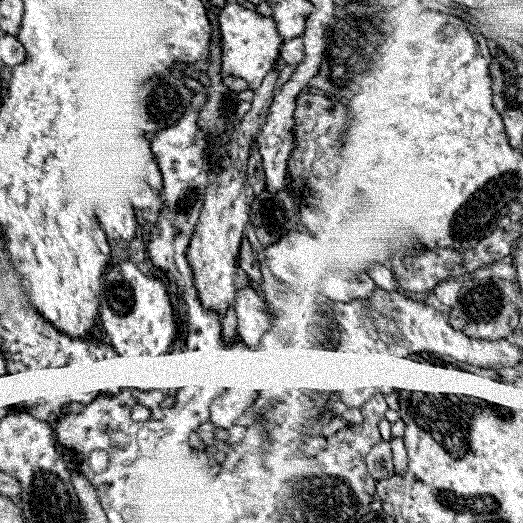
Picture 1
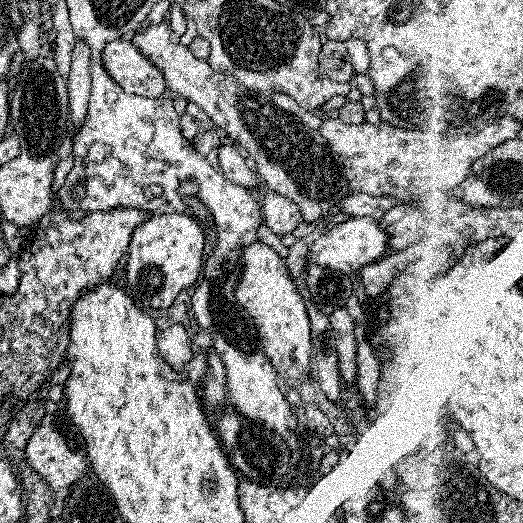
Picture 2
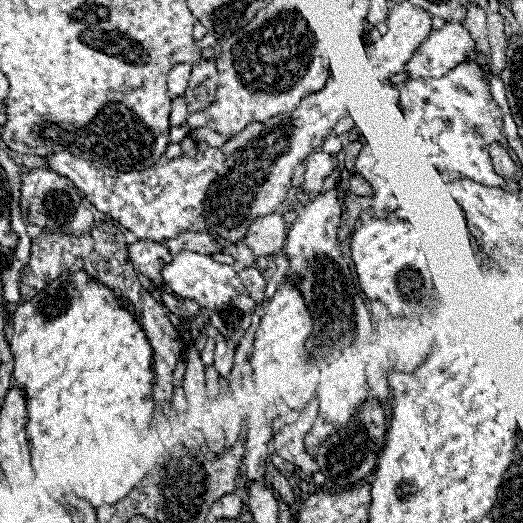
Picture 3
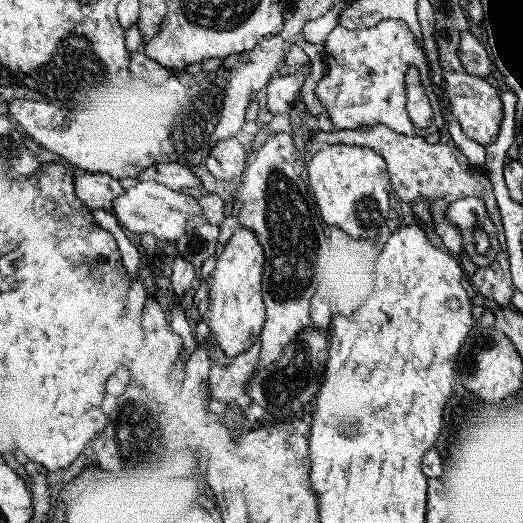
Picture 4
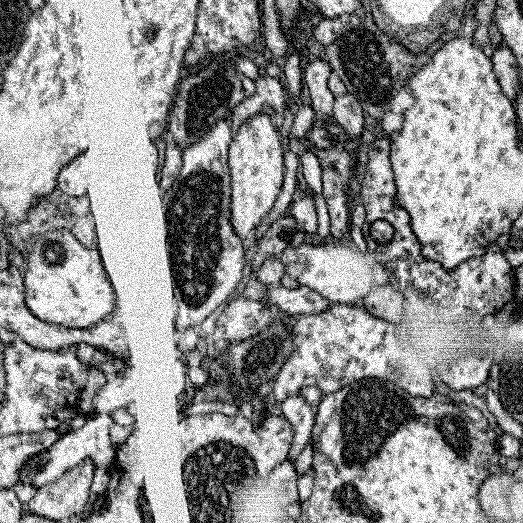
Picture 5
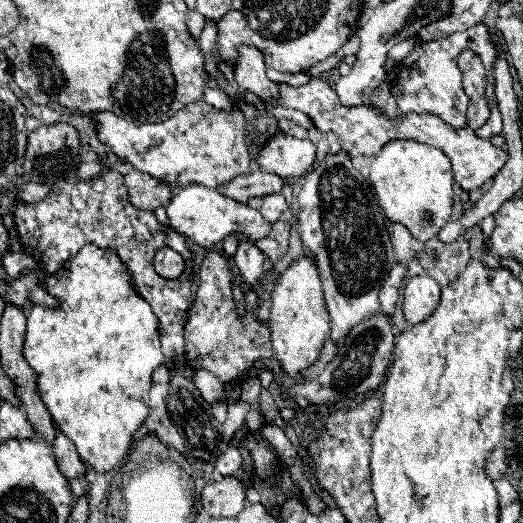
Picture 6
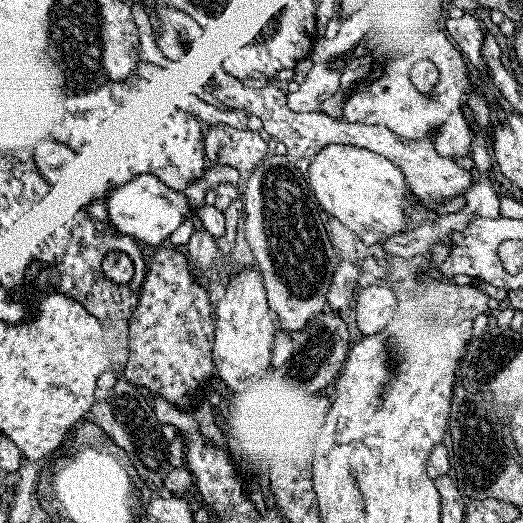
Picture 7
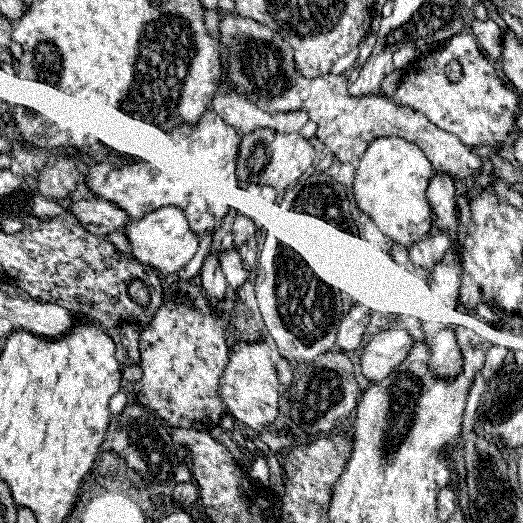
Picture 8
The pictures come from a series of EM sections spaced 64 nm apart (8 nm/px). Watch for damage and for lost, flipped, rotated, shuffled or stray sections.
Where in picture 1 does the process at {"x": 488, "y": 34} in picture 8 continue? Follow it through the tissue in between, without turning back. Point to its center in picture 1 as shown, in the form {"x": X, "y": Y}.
{"x": 8, "y": 486}

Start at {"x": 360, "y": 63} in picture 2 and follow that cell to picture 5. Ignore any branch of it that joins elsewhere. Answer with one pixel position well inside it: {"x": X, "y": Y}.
{"x": 305, "y": 482}

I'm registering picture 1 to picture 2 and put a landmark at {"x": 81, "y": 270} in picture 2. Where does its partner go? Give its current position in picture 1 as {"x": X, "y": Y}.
{"x": 66, "y": 342}

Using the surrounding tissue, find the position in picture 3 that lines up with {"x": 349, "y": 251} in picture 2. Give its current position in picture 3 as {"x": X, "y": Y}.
{"x": 206, "y": 287}

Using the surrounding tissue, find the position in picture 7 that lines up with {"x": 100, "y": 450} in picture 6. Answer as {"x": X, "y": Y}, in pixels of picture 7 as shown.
{"x": 36, "y": 438}

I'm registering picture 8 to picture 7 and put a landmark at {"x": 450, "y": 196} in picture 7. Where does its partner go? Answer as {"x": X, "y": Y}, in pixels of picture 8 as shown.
{"x": 470, "y": 182}

